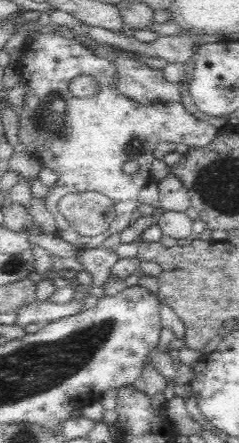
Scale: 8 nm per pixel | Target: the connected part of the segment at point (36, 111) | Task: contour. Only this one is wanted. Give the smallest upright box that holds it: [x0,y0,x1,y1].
[17,32,218,250]

